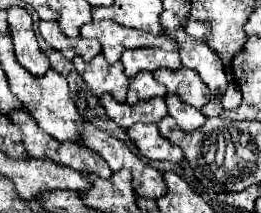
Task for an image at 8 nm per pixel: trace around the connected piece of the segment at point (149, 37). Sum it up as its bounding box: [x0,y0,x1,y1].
[80,22,180,64]

